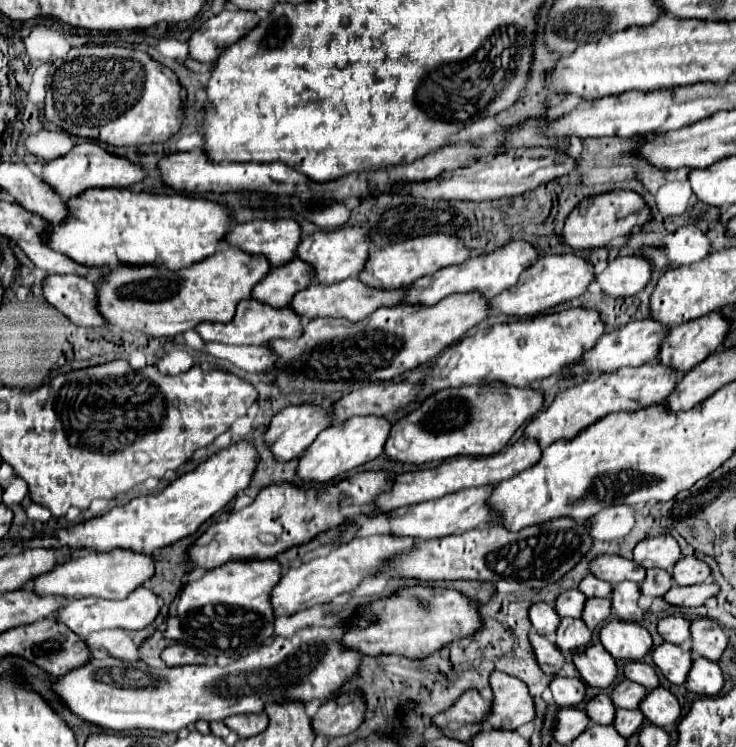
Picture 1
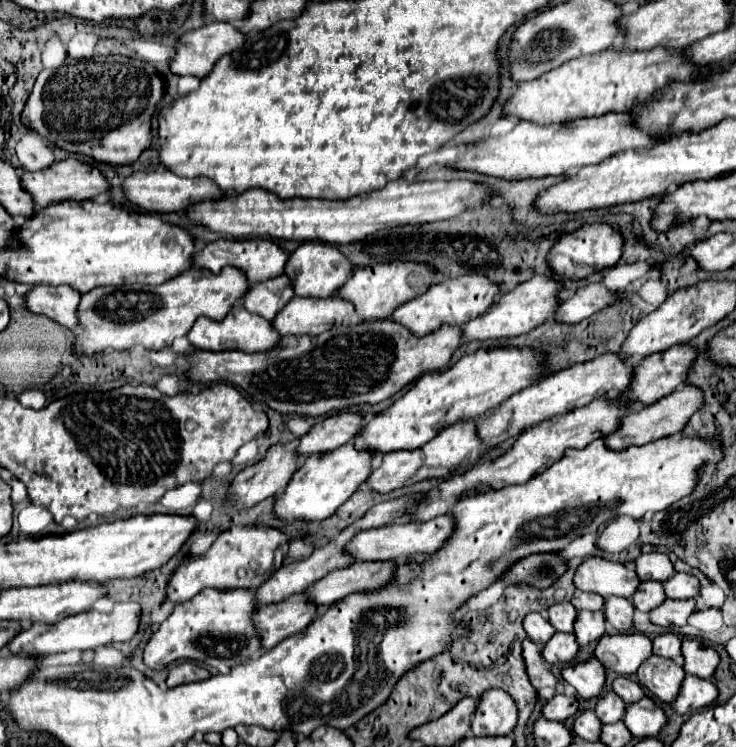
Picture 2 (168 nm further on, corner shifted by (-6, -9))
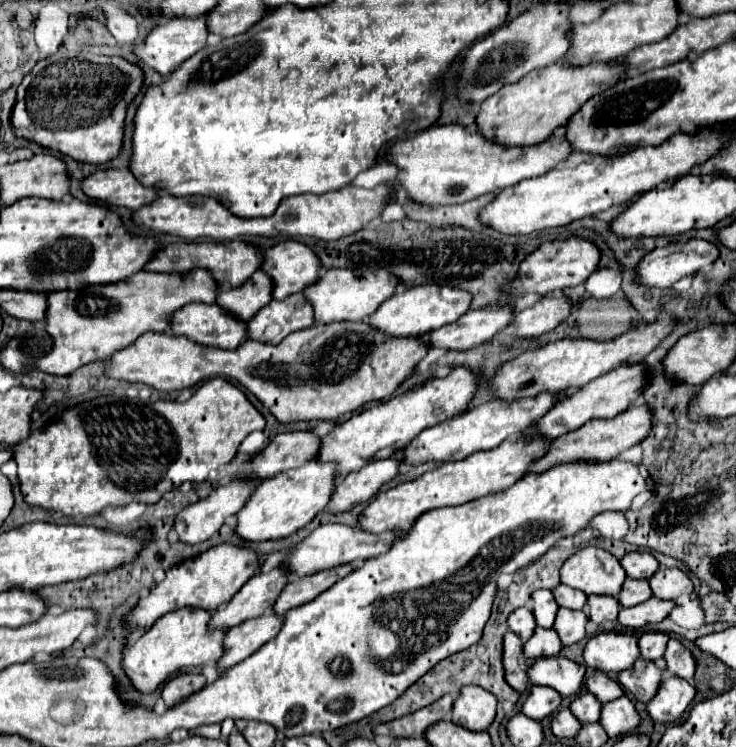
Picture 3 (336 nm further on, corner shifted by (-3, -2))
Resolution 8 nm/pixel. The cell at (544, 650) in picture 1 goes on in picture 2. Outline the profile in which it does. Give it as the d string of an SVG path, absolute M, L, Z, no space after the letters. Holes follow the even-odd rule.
M529 638L523 640L523 658L525 658L525 664L527 664L529 680L537 690L541 690L545 686L551 686L551 688L557 686L559 680L555 678L555 674L549 670L547 662L543 660L541 648L535 642L531 642Z

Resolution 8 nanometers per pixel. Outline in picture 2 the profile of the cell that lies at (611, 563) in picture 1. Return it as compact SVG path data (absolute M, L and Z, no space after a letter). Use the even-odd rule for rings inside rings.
M591 556L585 560L573 578L575 586L585 592L595 592L601 596L623 596L631 598L639 588L639 576L627 570L619 562L611 562L603 556Z

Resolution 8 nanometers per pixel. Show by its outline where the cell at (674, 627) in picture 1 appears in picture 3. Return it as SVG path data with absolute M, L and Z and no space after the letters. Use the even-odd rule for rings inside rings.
M644 633L638 639L638 647L640 647L640 657L648 659L648 661L656 661L664 655L664 645L668 643L668 635L666 633Z

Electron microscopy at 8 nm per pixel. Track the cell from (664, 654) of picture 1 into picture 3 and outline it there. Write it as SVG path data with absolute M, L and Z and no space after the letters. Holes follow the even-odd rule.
M636 659L632 669L618 673L618 683L628 689L638 701L650 701L660 685L662 671L652 663L644 659Z

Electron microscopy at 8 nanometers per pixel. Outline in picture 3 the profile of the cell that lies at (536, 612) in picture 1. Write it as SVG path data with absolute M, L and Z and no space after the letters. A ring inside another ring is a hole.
M520 607L508 615L508 627L514 631L522 641L528 641L528 637L534 633L536 623L532 621L532 611L526 607Z

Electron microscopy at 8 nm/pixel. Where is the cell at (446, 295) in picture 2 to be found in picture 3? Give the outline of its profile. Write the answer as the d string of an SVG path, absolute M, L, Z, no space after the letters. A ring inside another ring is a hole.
M422 285L406 289L386 299L368 319L368 325L390 337L420 337L432 329L440 329L462 317L470 309L470 293L448 285Z

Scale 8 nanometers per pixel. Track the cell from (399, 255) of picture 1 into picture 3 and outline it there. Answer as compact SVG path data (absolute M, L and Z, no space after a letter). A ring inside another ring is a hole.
M328 269L302 293L314 309L316 323L326 325L334 321L364 321L364 317L372 315L380 307L380 303L392 297L396 285L396 277L390 277L386 269L366 273L360 273L358 269Z

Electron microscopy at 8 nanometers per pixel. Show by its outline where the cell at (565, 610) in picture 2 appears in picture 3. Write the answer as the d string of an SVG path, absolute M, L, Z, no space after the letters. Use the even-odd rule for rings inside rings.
M534 591L532 593L532 613L538 627L550 627L556 617L556 601L550 591Z

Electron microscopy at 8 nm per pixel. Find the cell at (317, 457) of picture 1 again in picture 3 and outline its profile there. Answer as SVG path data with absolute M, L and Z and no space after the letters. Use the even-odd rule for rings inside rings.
M312 461L304 463L300 469L280 473L280 477L270 477L254 489L246 505L236 513L234 535L242 541L254 543L262 543L268 539L286 539L288 535L308 525L316 517L316 513L326 509L332 489L332 473L328 473L324 465L312 465Z

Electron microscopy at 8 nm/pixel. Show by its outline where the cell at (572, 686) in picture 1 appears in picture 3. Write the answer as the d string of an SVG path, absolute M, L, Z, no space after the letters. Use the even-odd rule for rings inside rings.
M532 687L528 699L522 705L522 713L526 717L532 717L532 719L538 721L538 719L544 719L544 717L552 715L558 709L560 701L562 701L562 697L554 689Z

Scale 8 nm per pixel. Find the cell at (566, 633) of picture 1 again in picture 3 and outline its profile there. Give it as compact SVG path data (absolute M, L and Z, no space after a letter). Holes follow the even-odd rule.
M536 627L534 635L524 643L522 653L526 659L538 659L548 655L558 655L560 649L562 649L560 639L556 637L556 633L552 633L552 629Z

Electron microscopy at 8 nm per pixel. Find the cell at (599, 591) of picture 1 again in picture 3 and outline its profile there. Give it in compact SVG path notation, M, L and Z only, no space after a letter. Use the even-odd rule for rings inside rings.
M558 585L556 589L552 589L552 595L556 599L556 603L560 607L566 607L566 609L584 609L584 593L580 593L578 589L570 589L568 585Z

